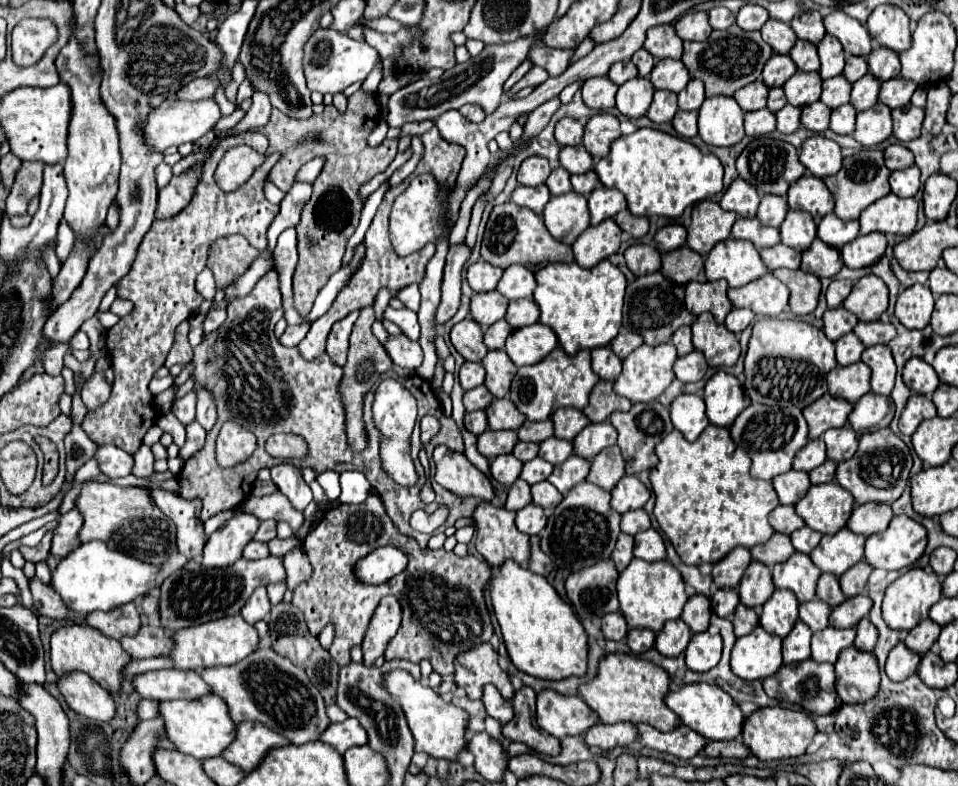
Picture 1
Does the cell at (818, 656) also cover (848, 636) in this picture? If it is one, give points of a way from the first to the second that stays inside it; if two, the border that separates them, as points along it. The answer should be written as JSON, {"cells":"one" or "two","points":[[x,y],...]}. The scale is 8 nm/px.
{"cells":"one","points":[[827,656],[833,648],[845,643]]}

